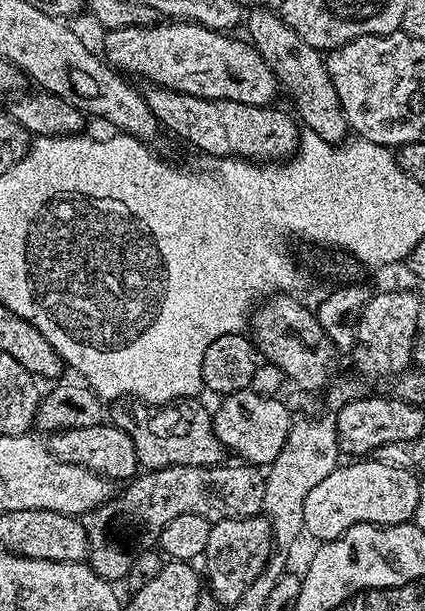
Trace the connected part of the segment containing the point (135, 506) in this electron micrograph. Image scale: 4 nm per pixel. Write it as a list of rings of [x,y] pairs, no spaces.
[[[253,464],[226,465],[164,466],[159,470],[139,473],[133,480],[127,481],[126,491],[115,493],[110,501],[93,511],[85,523],[90,537],[90,569],[101,578],[121,583],[134,561],[145,550],[158,546],[160,532],[164,532],[176,516],[200,514],[217,520],[261,515],[268,502],[267,475]]]

